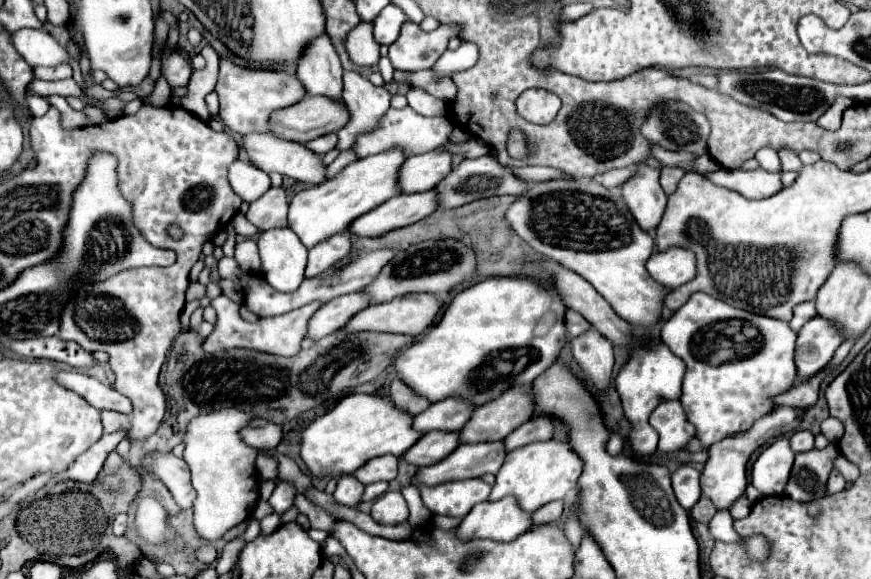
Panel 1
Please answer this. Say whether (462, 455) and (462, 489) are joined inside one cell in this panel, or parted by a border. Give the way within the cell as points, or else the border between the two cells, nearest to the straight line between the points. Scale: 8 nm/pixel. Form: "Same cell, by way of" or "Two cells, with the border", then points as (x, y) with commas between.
Two cells, with the border (417, 486), (423, 485), (433, 487), (438, 486), (439, 484), (454, 482), (457, 480), (481, 478)

